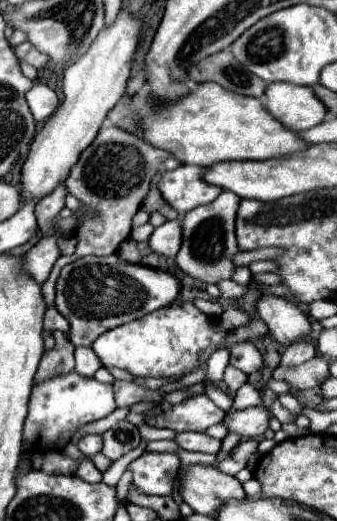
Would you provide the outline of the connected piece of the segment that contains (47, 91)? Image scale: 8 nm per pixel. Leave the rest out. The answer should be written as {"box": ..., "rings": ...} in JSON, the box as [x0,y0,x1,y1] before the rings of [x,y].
{"box":[26,82,58,122],"rings":[[[36,82],[26,92],[26,102],[36,122],[44,122],[58,108],[58,96],[50,86],[46,86],[46,82]]]}

